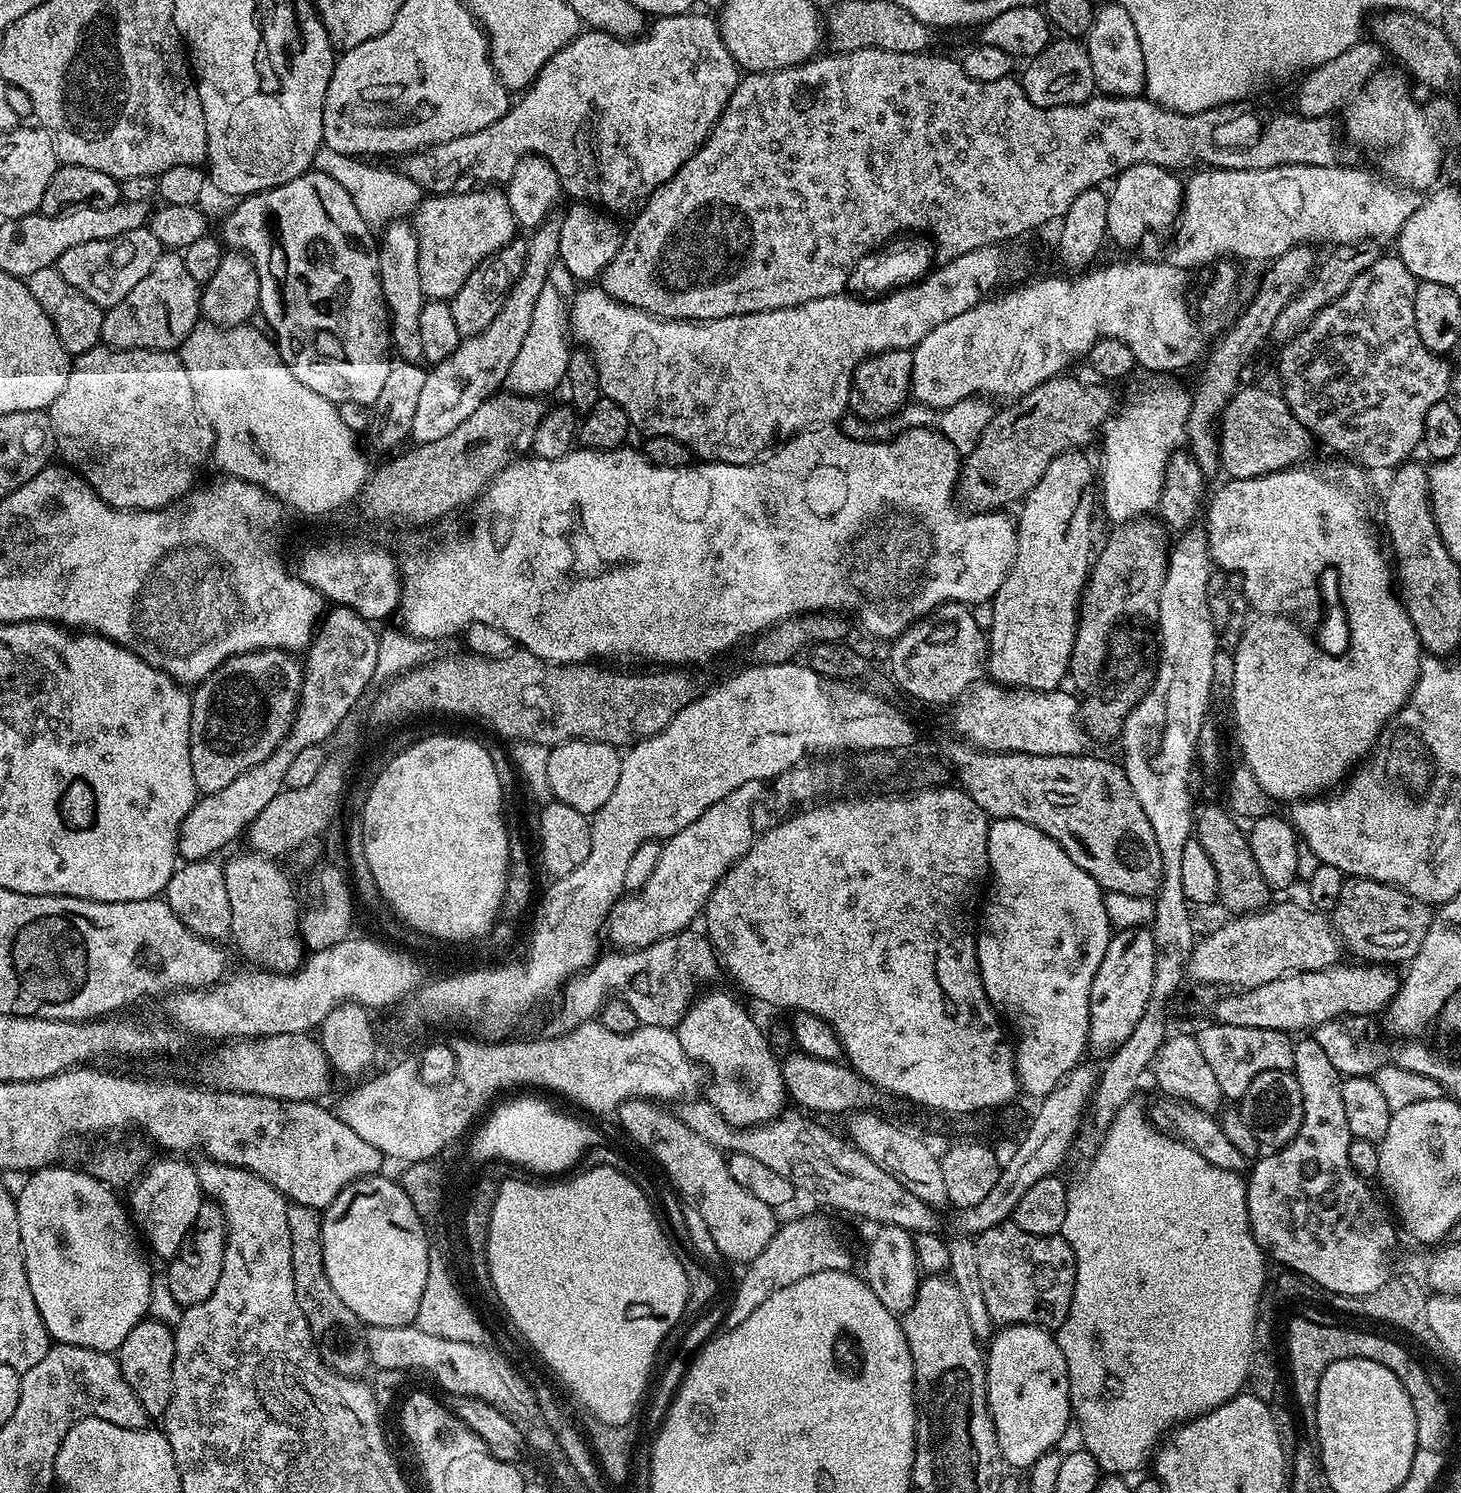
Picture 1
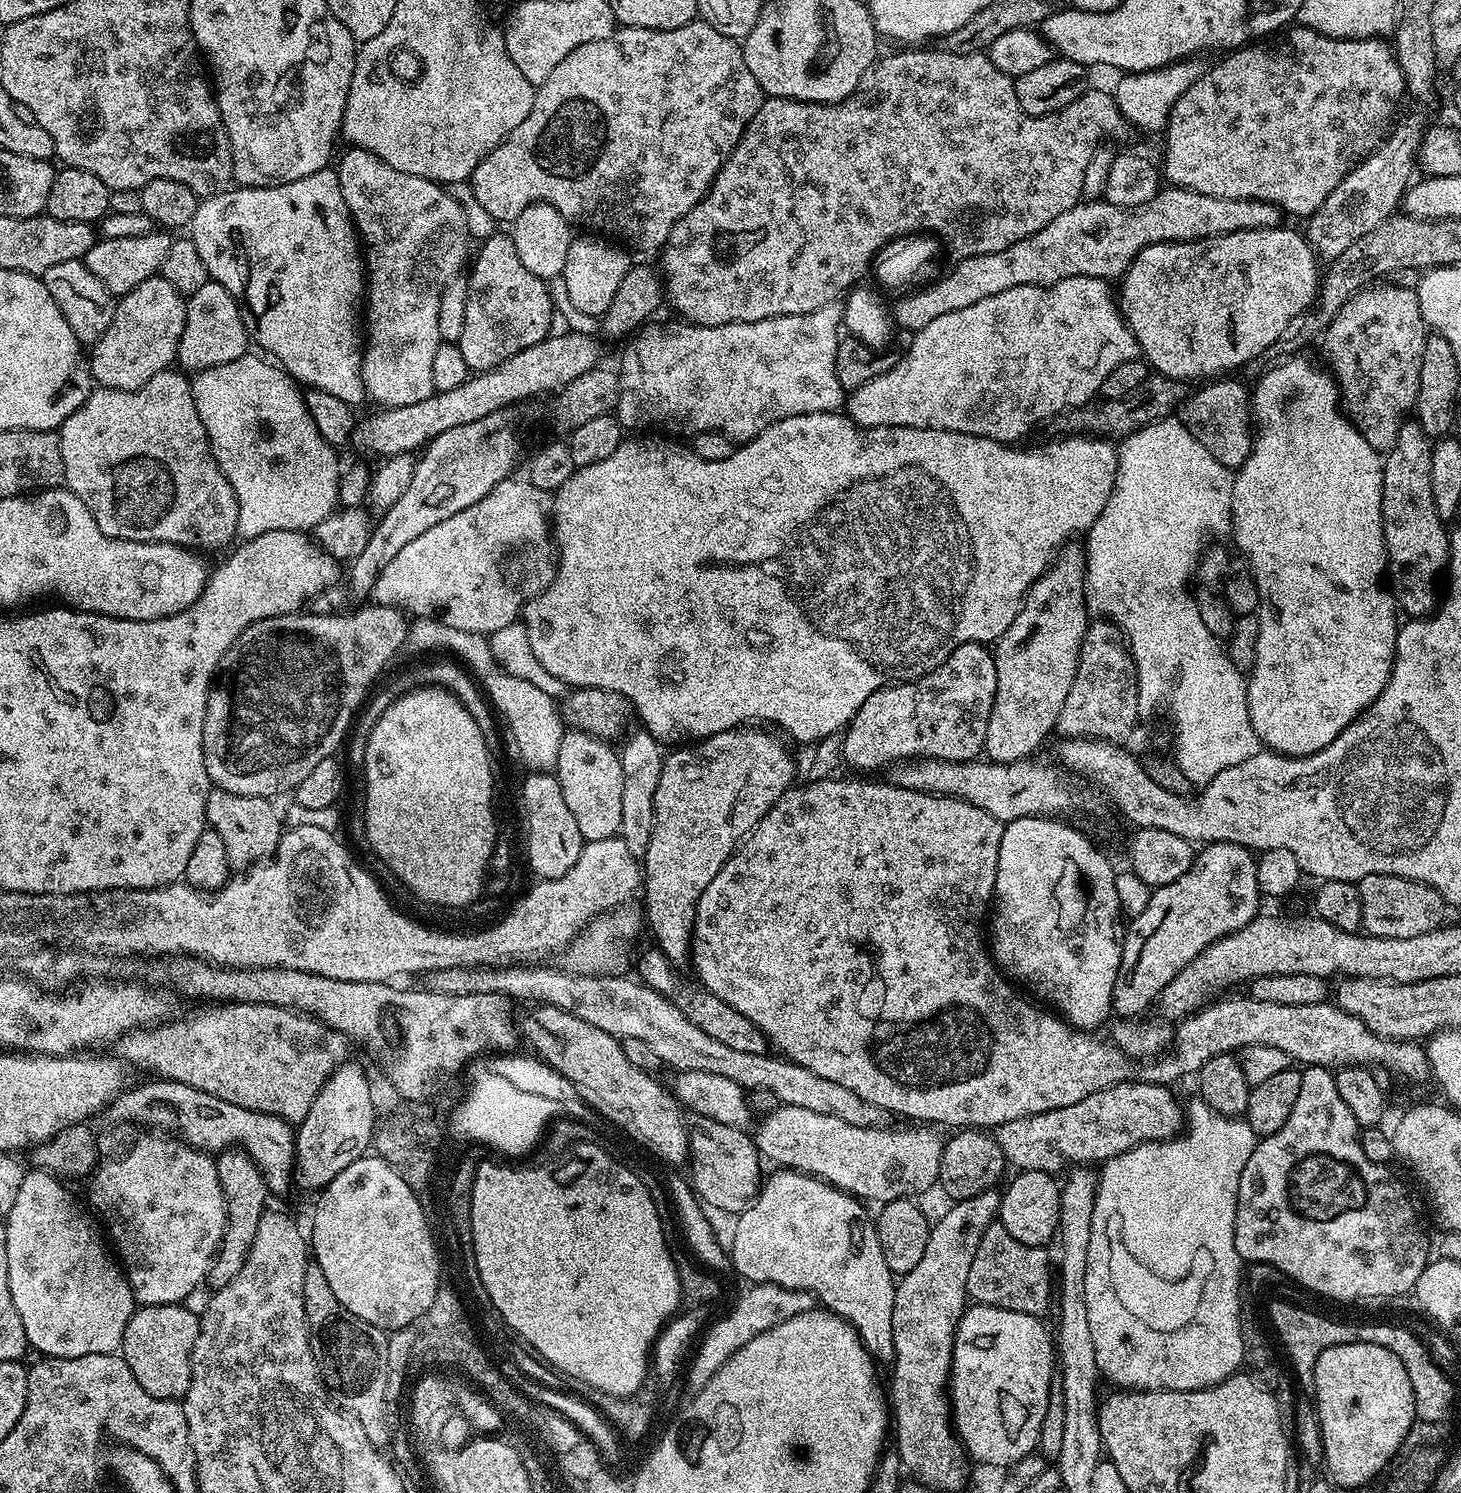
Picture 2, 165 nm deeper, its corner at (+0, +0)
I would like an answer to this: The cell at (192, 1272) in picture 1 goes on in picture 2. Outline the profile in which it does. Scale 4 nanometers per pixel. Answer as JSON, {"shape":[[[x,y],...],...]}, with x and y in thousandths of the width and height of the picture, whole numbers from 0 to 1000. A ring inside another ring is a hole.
{"shape":[[[155,769],[147,775],[148,783],[149,784],[149,792],[152,793],[152,800],[156,811],[156,818],[153,822],[153,829],[147,844],[145,845],[145,850],[142,852],[142,862],[150,864],[155,861],[155,859],[163,856],[163,851],[168,845],[168,841],[174,835],[174,827],[177,827],[177,818],[178,814],[182,810],[181,806],[185,803],[185,799],[181,787],[177,784],[177,781],[168,772],[164,769]]]}

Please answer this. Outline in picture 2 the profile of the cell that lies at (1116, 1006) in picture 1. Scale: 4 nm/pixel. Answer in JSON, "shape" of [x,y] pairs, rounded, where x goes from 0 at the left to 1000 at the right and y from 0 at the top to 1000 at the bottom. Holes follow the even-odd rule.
{"shape":[[[825,565],[817,573],[815,583],[798,593],[789,597],[782,612],[774,614],[769,625],[769,636],[762,655],[761,676],[767,682],[778,682],[794,669],[794,664],[820,639],[837,627],[846,624],[859,616],[863,610],[864,598],[861,593],[860,573],[849,565]]]}

